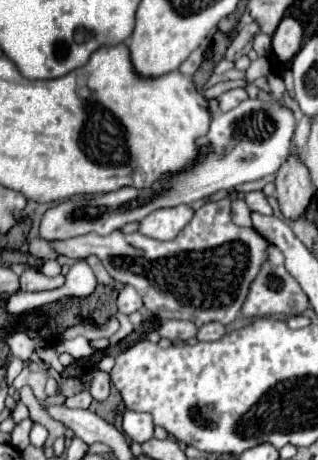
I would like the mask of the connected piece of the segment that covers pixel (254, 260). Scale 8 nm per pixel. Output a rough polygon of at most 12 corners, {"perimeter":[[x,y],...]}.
{"perimeter":[[203,204],[179,236],[85,234],[99,256],[159,320],[227,326],[267,240]]}

